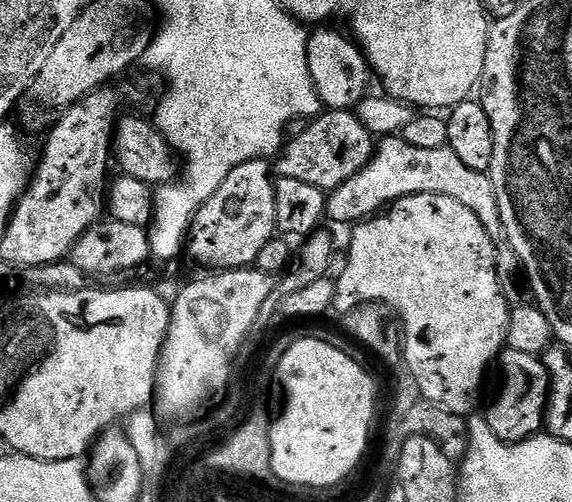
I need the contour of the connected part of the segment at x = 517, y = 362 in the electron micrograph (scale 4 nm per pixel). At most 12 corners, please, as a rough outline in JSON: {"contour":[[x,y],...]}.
{"contour":[[507,346],[492,371],[486,424],[505,443],[546,421],[546,366]]}

